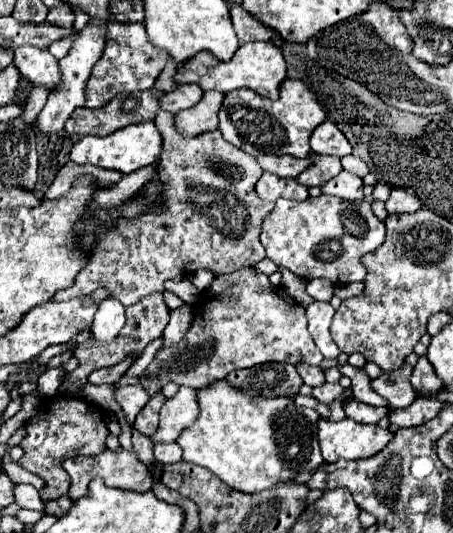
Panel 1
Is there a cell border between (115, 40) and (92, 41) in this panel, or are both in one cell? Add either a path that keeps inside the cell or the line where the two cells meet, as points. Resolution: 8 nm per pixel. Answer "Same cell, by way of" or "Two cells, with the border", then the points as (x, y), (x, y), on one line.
Two cells, with the border (85, 107), (84, 88), (86, 82), (90, 77), (94, 64), (100, 59), (105, 48), (106, 20)

